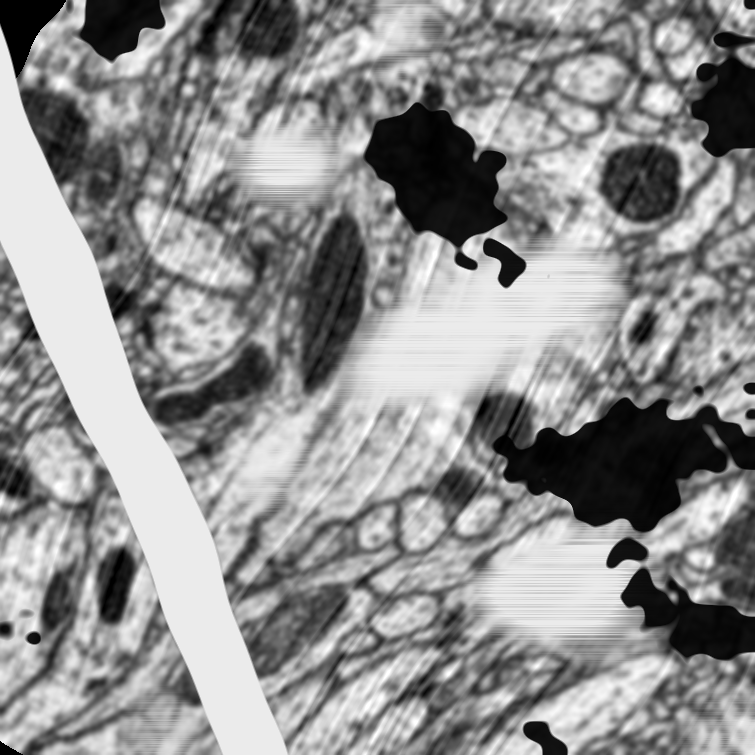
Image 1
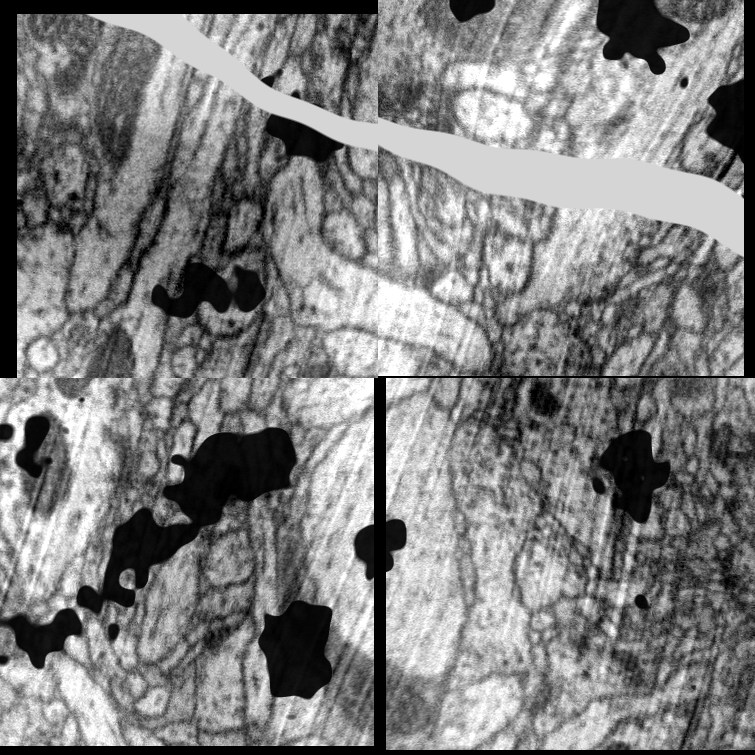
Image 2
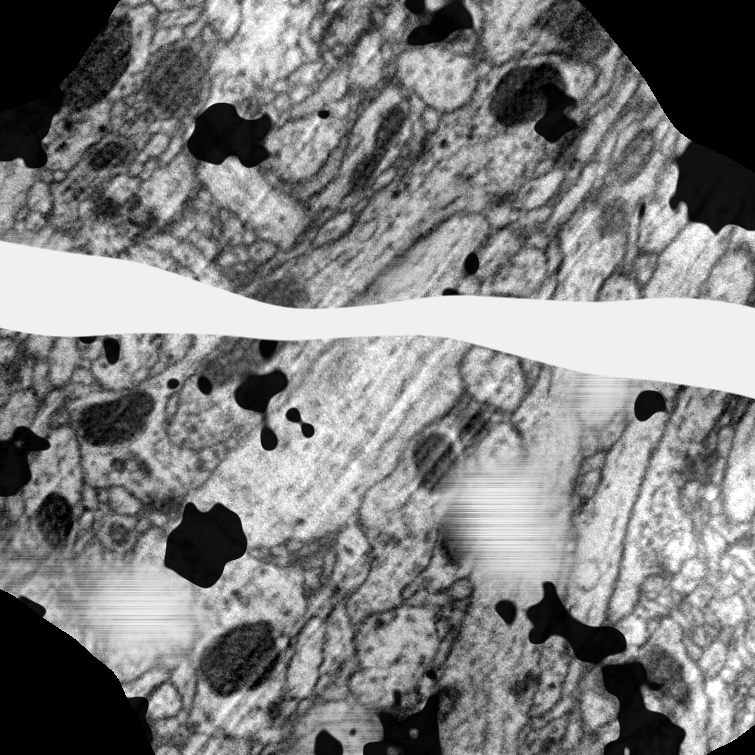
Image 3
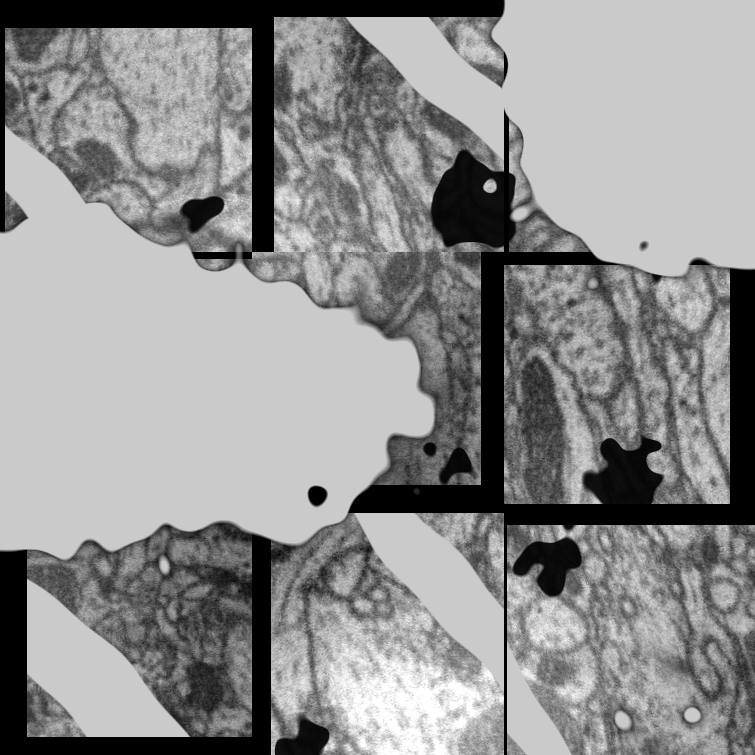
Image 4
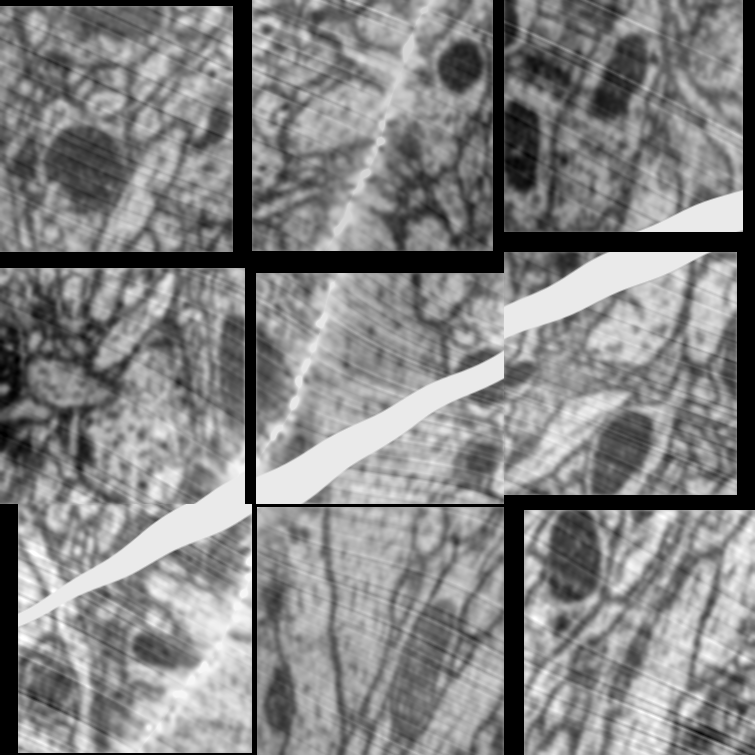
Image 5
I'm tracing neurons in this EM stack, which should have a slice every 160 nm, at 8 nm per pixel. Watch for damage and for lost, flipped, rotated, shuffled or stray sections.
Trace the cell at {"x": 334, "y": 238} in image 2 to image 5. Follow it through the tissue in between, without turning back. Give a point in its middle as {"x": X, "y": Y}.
{"x": 429, "y": 538}

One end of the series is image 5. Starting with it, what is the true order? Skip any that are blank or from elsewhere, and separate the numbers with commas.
5, 1, 3, 4, 2

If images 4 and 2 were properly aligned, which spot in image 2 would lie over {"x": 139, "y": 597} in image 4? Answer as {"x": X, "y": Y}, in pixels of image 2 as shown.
{"x": 88, "y": 632}

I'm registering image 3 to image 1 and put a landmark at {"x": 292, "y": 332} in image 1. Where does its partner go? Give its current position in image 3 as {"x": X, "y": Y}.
{"x": 314, "y": 246}

